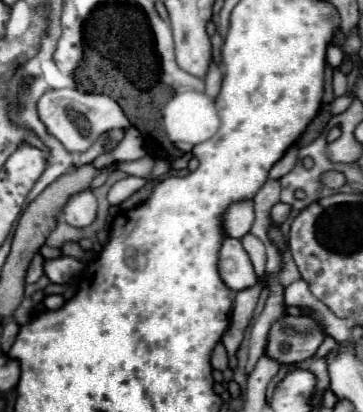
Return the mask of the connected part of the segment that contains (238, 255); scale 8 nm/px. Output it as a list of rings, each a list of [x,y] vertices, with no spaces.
[[[228,237],[220,249],[220,277],[232,291],[250,289],[258,283],[250,255],[238,239]]]

